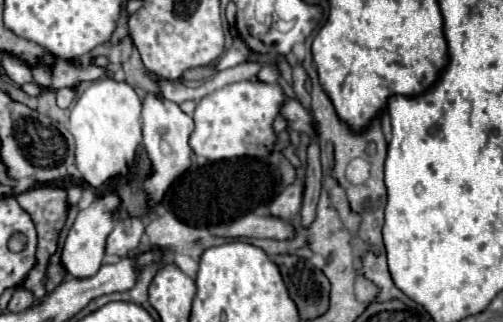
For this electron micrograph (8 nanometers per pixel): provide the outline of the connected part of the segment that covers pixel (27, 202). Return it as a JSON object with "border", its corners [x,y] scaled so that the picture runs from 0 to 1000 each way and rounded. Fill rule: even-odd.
{"border":[[[78,575],[66,581],[42,606],[34,606],[38,637],[58,661],[70,711],[74,711],[74,811],[66,823],[66,835],[54,848],[54,860],[46,866],[46,879],[38,885],[42,898],[58,898],[70,922],[89,922],[89,891],[85,891],[85,860],[89,860],[89,835],[93,835],[93,811],[97,798],[109,786],[113,773],[113,730],[129,693],[133,674],[133,637],[129,637],[133,599],[121,581],[97,581],[97,575]]]}

